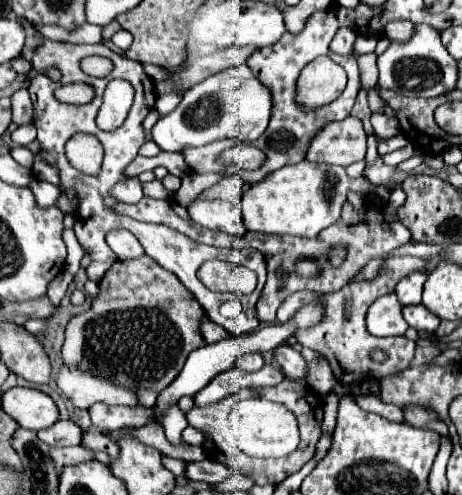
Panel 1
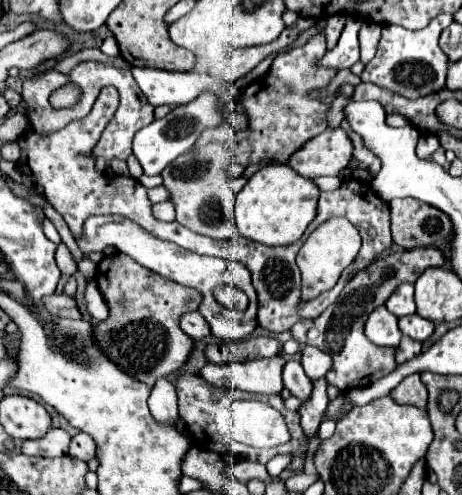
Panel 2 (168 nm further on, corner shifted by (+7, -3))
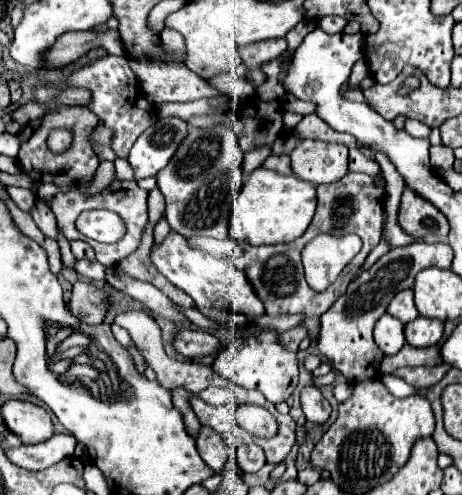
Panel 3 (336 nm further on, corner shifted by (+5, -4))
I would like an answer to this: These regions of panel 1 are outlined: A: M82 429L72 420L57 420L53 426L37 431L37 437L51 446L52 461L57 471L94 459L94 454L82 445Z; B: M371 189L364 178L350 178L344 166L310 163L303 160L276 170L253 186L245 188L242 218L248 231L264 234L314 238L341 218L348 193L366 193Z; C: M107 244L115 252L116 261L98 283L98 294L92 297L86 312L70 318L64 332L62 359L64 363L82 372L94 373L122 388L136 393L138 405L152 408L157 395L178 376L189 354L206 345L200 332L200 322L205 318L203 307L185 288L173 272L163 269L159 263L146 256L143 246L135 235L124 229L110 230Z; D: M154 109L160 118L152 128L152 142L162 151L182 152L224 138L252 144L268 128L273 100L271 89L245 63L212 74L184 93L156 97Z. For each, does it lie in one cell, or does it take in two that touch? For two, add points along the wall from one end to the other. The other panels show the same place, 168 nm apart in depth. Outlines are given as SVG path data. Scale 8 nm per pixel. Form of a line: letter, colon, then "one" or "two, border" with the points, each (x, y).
A: two, border (81, 445), (66, 446), (51, 447)
B: one
C: two, border (145, 255), (130, 259), (116, 259)
D: two, border (183, 93), (176, 106), (169, 113), (160, 117)

